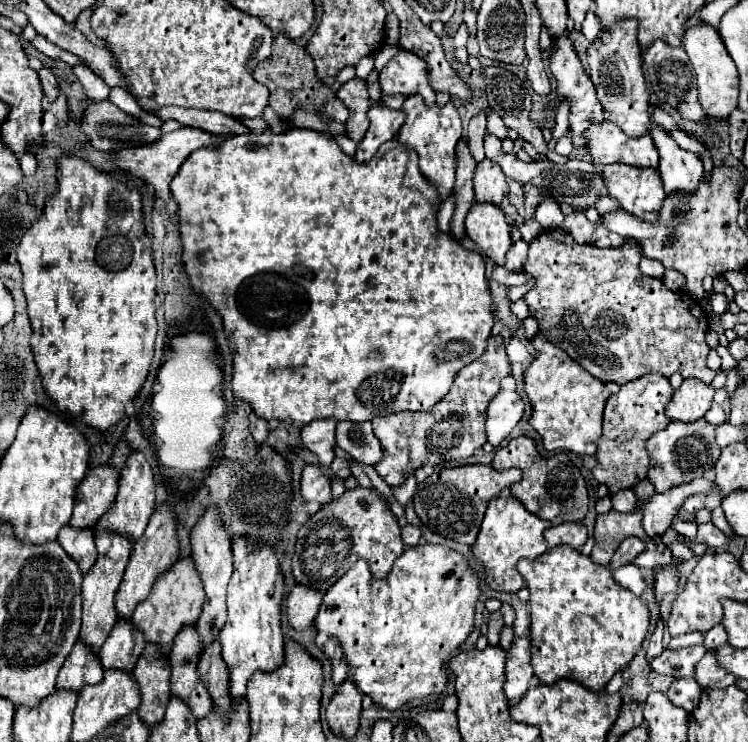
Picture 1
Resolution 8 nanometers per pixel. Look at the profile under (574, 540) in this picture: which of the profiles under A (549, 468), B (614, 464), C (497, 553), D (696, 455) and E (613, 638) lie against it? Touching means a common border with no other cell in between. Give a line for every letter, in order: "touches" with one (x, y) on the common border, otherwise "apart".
A: touches (566, 522)
B: apart
C: touches (545, 537)
D: apart
E: touches (565, 545)

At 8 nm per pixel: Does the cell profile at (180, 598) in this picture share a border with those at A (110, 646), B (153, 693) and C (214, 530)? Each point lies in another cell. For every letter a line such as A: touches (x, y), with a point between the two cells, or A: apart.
A: touches (139, 630)
B: touches (158, 650)
C: touches (202, 587)

